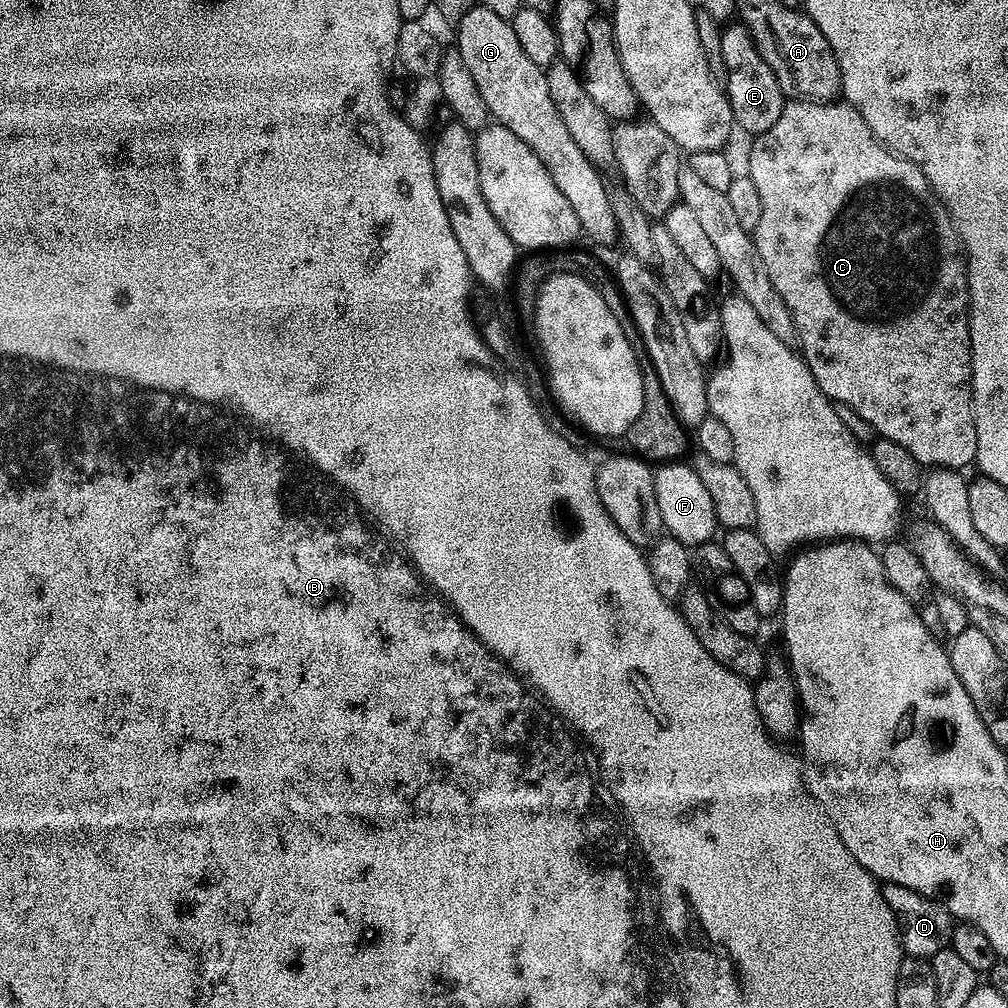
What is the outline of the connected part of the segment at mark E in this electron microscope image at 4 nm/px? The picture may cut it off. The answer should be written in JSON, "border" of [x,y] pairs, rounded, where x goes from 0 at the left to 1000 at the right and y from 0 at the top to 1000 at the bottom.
{"border":[[[727,22],[723,28],[719,27],[715,31],[714,41],[716,42],[716,62],[720,72],[720,90],[729,126],[733,130],[735,127],[736,130],[743,131],[743,136],[749,137],[760,129],[764,129],[768,125],[768,121],[772,121],[772,113],[776,113],[780,96],[772,85],[772,77],[768,77],[768,69],[764,69],[764,65],[760,65],[756,54],[750,48],[749,42],[746,41],[746,35],[737,24]]]}

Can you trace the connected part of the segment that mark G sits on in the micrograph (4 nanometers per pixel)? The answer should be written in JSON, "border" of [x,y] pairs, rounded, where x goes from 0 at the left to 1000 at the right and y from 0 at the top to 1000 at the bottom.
{"border":[[[469,6],[455,20],[451,47],[470,77],[470,85],[474,85],[474,93],[478,93],[478,101],[482,101],[485,116],[514,133],[514,137],[534,153],[534,161],[542,165],[546,177],[550,177],[550,185],[558,188],[562,200],[565,200],[569,212],[573,212],[575,228],[580,235],[583,233],[591,242],[612,241],[613,227],[605,204],[605,187],[595,176],[598,175],[596,168],[587,163],[585,157],[573,149],[573,141],[565,137],[565,129],[562,129],[562,121],[558,121],[558,113],[554,113],[554,105],[550,105],[550,97],[546,97],[541,68],[522,58],[522,50],[518,50],[507,23],[490,14],[490,10]]]}

